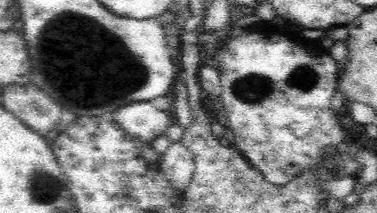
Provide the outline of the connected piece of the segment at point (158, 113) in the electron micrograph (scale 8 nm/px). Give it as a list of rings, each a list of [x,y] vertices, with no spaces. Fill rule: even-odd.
[[[150,101],[127,104],[108,118],[127,135],[152,142],[169,126],[177,124],[173,110],[159,110]]]

